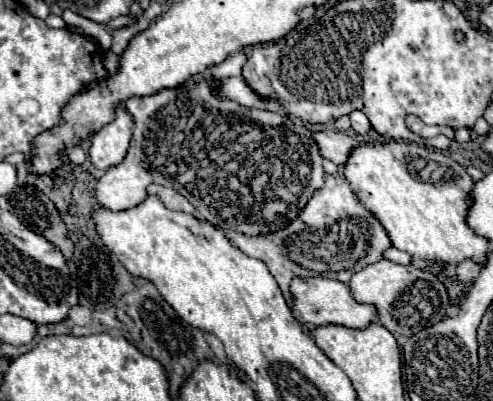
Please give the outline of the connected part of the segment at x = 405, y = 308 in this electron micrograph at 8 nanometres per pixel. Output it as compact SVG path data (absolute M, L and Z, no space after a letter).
M381 259L379 263L363 267L363 271L355 273L349 281L351 295L357 303L373 305L377 311L377 319L391 333L411 337L445 317L445 309L449 305L449 295L445 285L437 279L437 275L429 269L417 269L413 265L397 265L393 261Z

